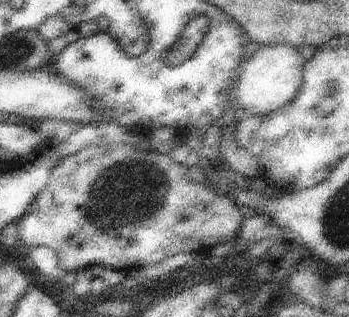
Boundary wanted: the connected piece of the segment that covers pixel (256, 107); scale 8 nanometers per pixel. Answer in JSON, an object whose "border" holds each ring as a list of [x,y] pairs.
{"border":[[[262,45],[246,58],[234,85],[235,106],[242,107],[248,114],[265,116],[292,103],[305,78],[301,49],[288,45]]]}

